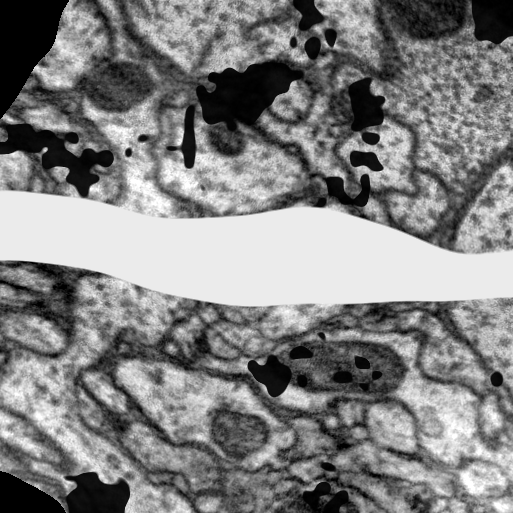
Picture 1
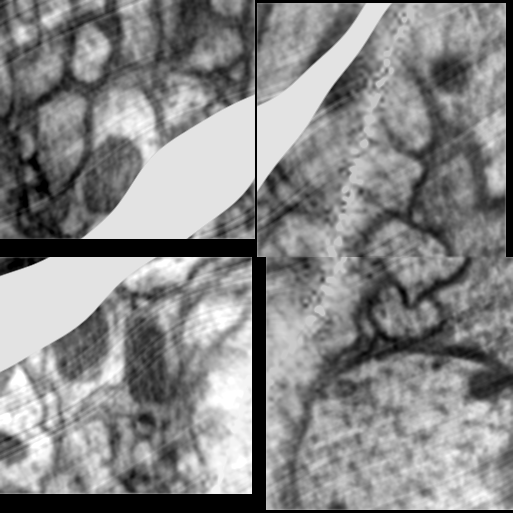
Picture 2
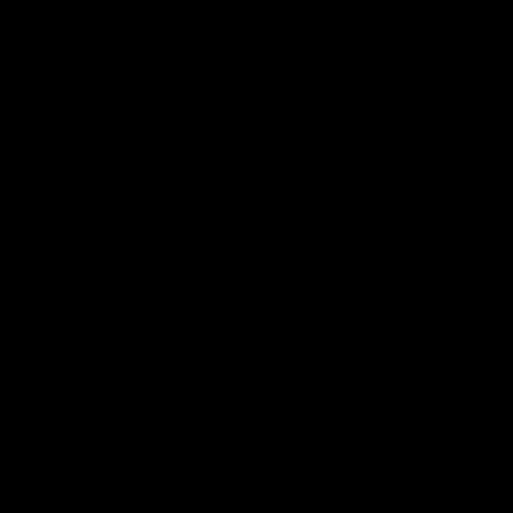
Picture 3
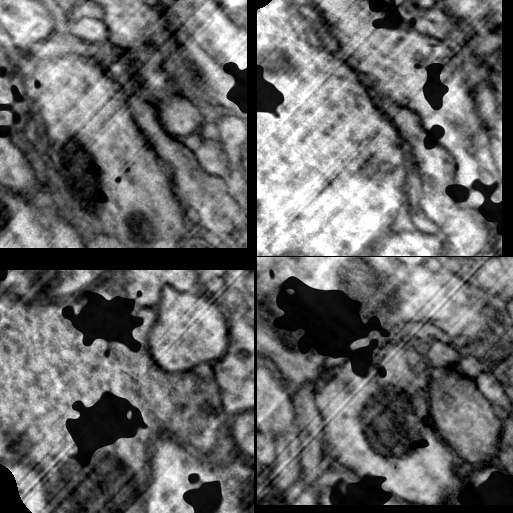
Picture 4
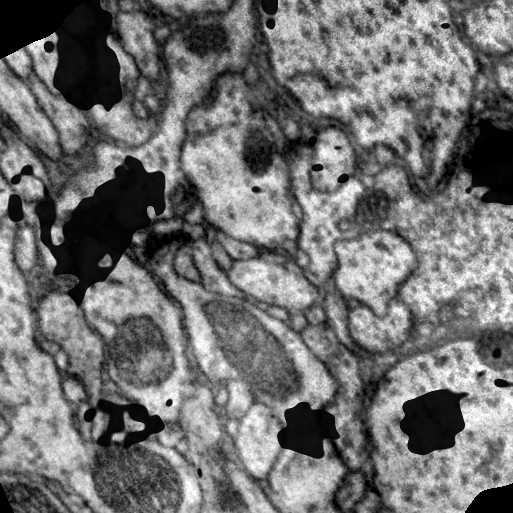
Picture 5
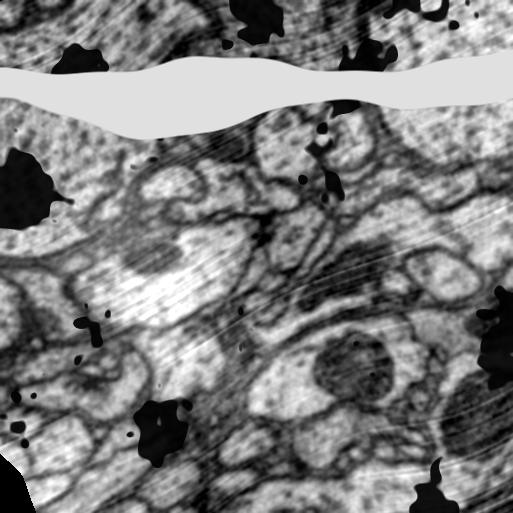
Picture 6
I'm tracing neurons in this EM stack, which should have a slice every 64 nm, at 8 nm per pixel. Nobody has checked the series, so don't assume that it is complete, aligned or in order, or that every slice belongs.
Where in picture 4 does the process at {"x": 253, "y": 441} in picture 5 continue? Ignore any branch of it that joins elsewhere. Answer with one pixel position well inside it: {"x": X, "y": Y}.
{"x": 270, "y": 405}

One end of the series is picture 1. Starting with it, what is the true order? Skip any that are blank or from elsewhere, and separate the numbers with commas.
1, 5, 6, 2, 4

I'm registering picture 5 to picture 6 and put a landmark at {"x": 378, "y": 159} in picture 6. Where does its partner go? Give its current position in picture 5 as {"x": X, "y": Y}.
{"x": 366, "y": 359}

